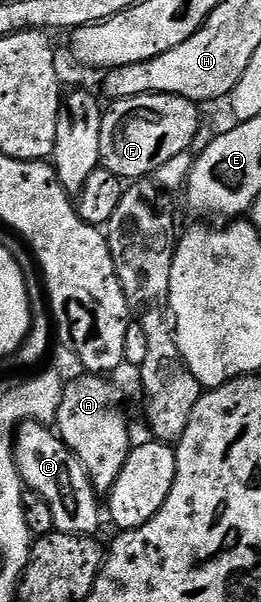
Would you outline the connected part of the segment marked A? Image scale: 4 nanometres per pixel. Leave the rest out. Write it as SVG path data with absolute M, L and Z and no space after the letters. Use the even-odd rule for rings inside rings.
M82 374L79 380L74 380L71 384L69 381L62 389L62 401L56 417L58 437L65 442L68 450L72 450L72 454L76 454L76 458L80 458L84 470L94 484L94 491L99 494L108 494L112 490L116 478L120 478L120 470L124 470L124 462L128 462L132 447L130 428L126 425L121 410L114 408L114 392L106 380L109 379L98 374Z

